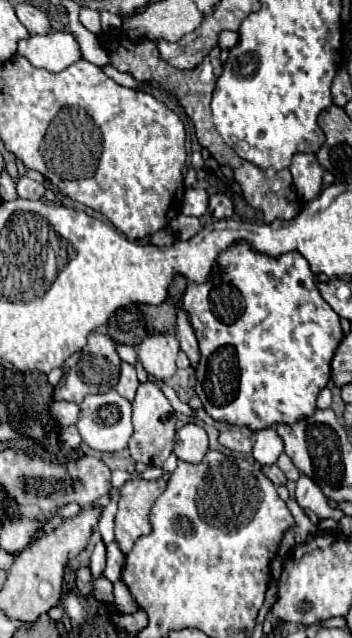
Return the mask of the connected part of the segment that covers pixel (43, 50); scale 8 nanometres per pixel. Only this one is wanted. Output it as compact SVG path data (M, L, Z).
M50 32L48 36L30 36L20 40L16 58L20 56L32 66L50 72L62 72L82 58L80 46L70 32Z

